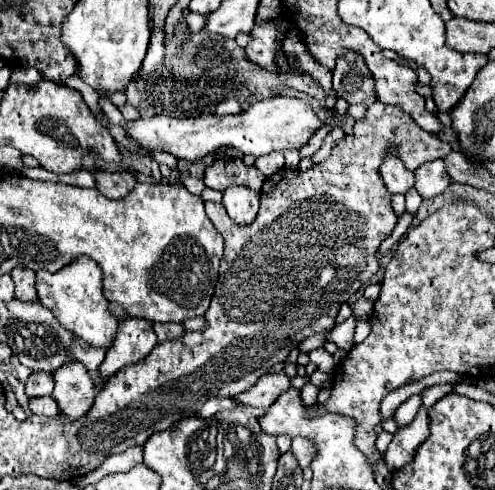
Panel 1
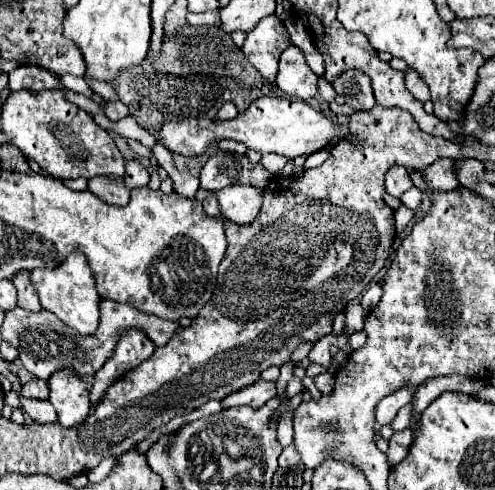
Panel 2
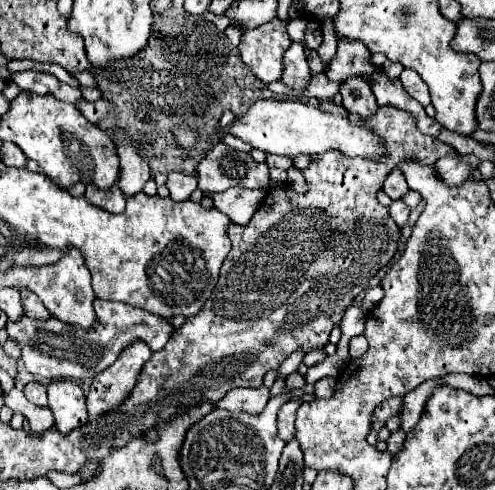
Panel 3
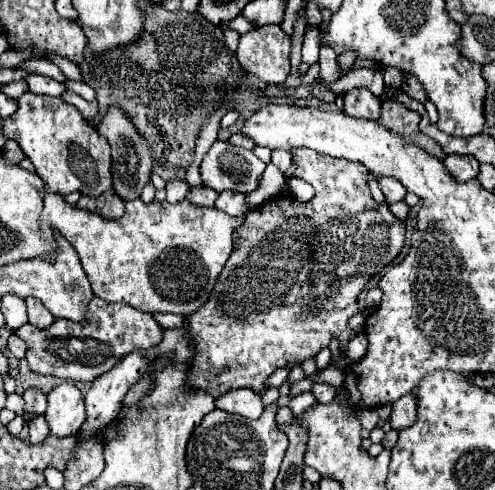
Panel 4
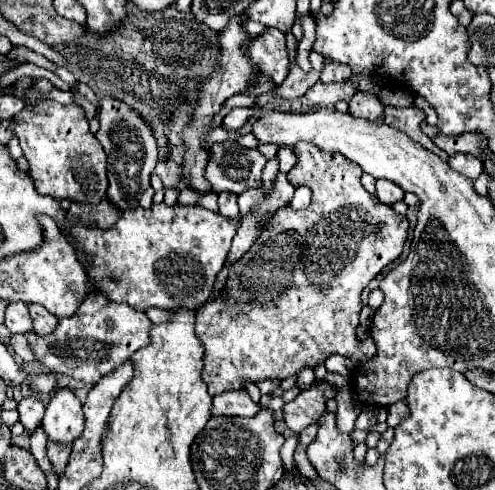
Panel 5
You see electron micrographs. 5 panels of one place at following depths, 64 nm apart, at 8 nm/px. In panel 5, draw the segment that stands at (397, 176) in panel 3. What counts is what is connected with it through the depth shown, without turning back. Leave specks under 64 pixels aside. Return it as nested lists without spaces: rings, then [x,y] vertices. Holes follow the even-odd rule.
[[[376,180],[376,196],[380,202],[392,206],[394,202],[404,198],[404,190],[396,188],[396,184],[392,184],[388,180]]]

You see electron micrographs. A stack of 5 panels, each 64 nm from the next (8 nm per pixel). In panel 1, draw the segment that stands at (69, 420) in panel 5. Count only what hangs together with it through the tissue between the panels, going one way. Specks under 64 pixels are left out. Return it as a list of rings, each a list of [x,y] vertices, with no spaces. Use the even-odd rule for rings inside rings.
[[[80,362],[64,364],[54,372],[54,392],[52,398],[58,402],[60,410],[70,418],[80,418],[90,410],[96,396],[96,382]]]

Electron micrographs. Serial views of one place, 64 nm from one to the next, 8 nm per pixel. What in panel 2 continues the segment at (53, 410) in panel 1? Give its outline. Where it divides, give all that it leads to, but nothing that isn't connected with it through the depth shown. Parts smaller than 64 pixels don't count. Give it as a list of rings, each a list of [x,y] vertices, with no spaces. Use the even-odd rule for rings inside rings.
[[[22,398],[20,406],[24,408],[24,412],[30,414],[30,418],[34,422],[40,422],[40,424],[56,422],[56,410],[52,408],[52,404],[48,400],[28,400],[28,398]]]

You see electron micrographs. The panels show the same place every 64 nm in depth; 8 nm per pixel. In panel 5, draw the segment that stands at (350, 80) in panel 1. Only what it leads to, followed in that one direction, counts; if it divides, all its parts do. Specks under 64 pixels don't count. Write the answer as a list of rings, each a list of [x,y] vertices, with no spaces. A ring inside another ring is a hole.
[[[356,92],[350,102],[350,114],[356,116],[356,118],[366,118],[366,120],[372,120],[372,122],[382,122],[384,120],[384,106],[382,102],[378,100],[378,96],[370,94],[370,92]]]

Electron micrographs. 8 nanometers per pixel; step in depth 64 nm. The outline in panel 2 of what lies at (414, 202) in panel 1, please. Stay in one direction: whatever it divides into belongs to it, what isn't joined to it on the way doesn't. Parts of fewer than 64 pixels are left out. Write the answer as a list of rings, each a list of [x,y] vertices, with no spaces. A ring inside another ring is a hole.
[[[413,186],[410,190],[406,191],[401,197],[401,202],[410,208],[411,210],[415,210],[419,207],[422,200],[422,192]]]

